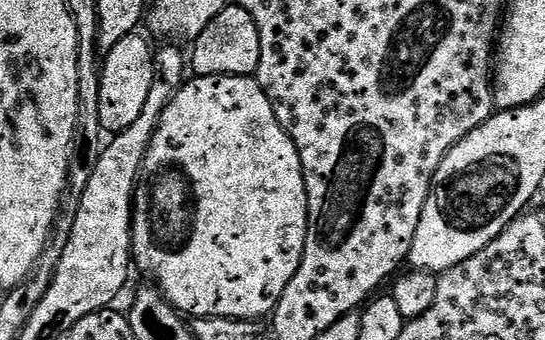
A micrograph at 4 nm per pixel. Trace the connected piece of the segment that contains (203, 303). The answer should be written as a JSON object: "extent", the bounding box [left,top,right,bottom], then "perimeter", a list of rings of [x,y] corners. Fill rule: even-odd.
{"extent":[130,76,308,320],"perimeter":[[[194,76],[191,79],[191,82],[190,79],[183,81],[182,87],[164,108],[141,164],[135,195],[134,224],[130,228],[132,262],[154,281],[151,283],[156,284],[171,306],[183,316],[191,319],[224,316],[262,320],[273,315],[280,296],[284,296],[284,288],[288,288],[288,280],[296,276],[296,268],[300,268],[300,260],[304,256],[304,244],[308,236],[308,196],[300,152],[288,132],[284,132],[280,120],[276,120],[276,112],[272,112],[272,104],[268,96],[264,96],[257,77]]]}

